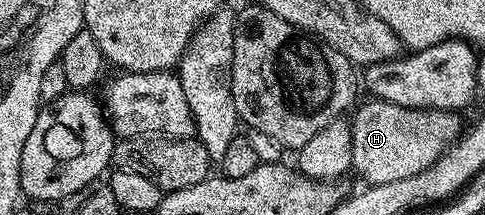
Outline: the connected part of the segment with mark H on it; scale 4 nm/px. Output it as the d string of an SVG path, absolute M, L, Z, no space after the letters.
M370 97L367 100L367 103L359 102L353 108L354 119L349 120L352 137L350 166L353 174L367 179L365 182L370 185L378 182L395 183L404 177L426 171L463 130L459 116L452 111L421 111L392 105L383 99Z

